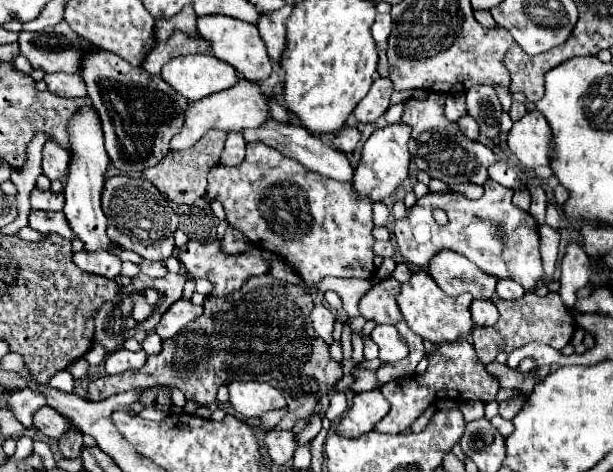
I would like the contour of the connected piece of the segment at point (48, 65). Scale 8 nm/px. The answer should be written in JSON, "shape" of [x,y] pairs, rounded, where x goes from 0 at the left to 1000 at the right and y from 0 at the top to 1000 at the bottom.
{"shape":[[[104,42],[98,51],[91,51],[88,59],[75,59],[69,68],[39,68],[39,64],[29,68],[29,93],[33,93],[33,114],[39,114],[59,148],[111,153],[111,157],[131,157],[137,123],[153,102],[153,93],[147,85],[117,68]]]}

